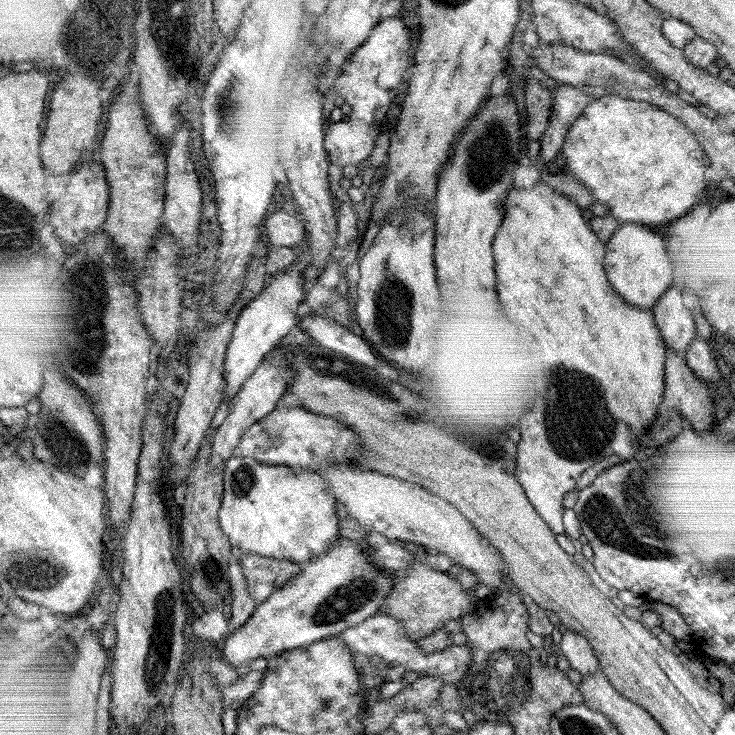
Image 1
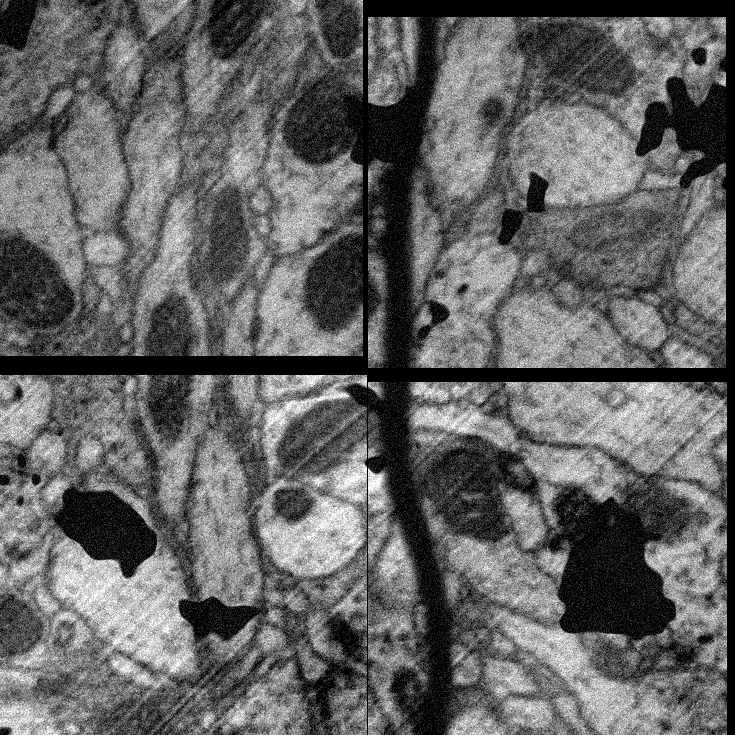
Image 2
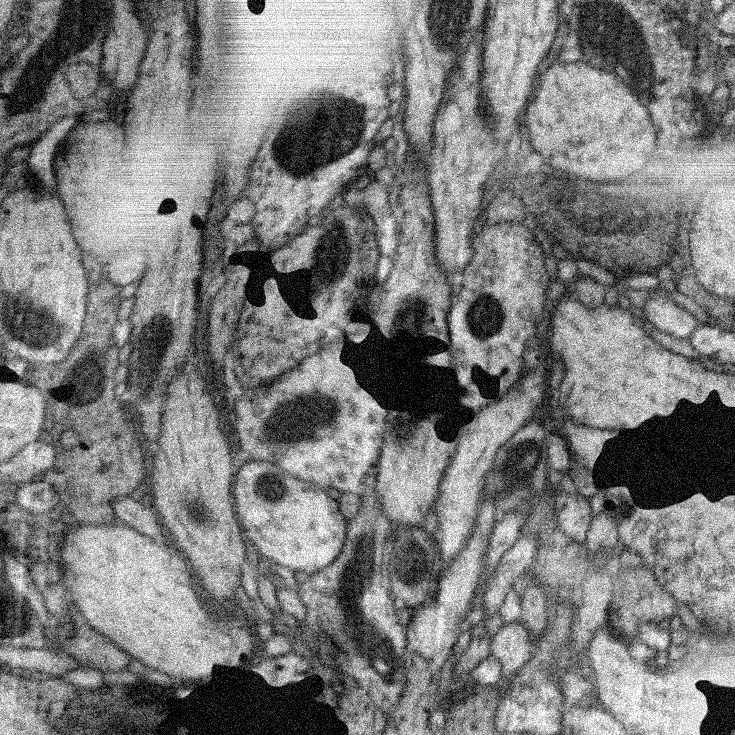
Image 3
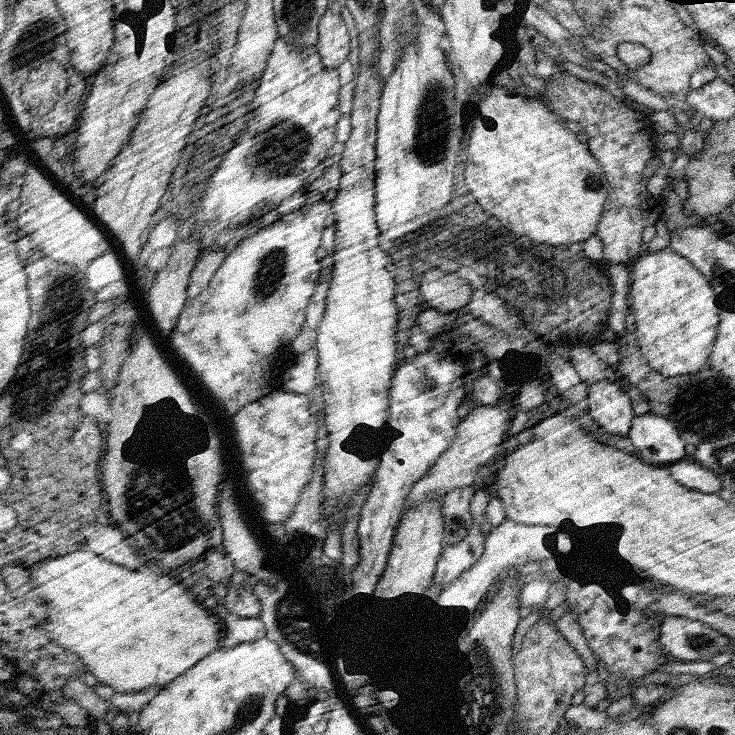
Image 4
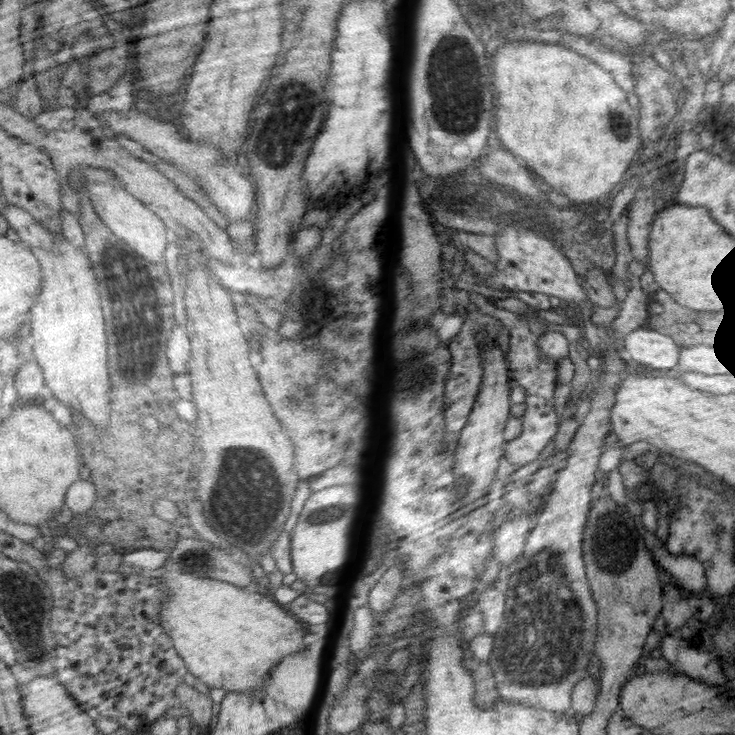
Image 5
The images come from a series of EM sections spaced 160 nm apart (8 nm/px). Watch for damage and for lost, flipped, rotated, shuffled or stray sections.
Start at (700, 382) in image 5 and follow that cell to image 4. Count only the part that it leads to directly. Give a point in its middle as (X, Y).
(695, 477)

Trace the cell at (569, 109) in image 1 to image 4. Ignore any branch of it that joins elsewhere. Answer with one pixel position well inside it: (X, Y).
(424, 423)

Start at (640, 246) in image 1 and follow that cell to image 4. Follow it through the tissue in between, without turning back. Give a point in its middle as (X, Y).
(607, 406)

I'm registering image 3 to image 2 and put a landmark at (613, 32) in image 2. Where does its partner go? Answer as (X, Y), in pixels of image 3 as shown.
(629, 6)

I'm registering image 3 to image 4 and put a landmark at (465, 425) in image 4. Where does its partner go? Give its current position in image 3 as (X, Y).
(527, 354)

